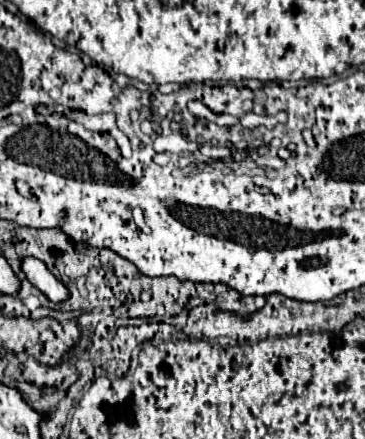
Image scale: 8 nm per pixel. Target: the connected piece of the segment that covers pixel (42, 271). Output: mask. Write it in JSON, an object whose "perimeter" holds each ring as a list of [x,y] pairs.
{"perimeter":[[[35,257],[23,259],[23,271],[31,285],[35,285],[49,301],[61,303],[69,299],[69,289],[45,267],[43,261],[37,261]]]}

